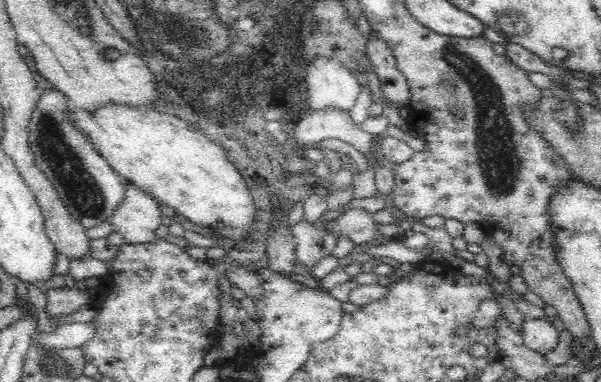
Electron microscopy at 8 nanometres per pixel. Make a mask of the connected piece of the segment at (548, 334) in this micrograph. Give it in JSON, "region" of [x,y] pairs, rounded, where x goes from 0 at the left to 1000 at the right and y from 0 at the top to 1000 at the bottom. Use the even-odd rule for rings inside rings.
{"region":[[[869,819],[872,830],[864,872],[872,903],[880,914],[907,932],[910,919],[923,911],[930,893],[930,869],[917,838],[884,832]]]}

